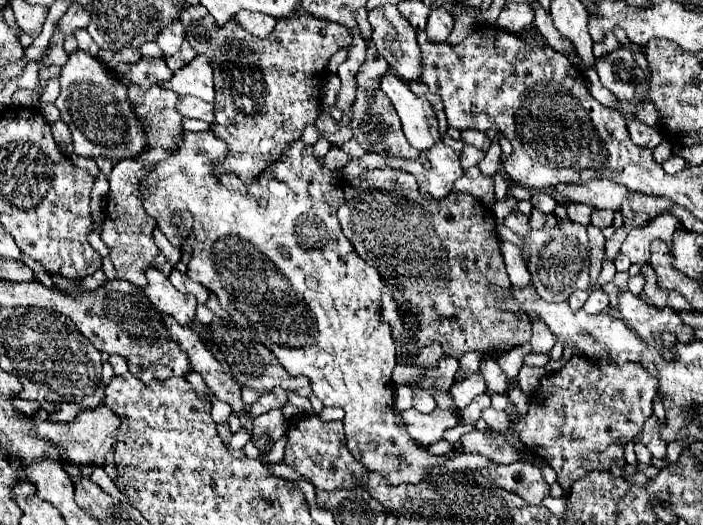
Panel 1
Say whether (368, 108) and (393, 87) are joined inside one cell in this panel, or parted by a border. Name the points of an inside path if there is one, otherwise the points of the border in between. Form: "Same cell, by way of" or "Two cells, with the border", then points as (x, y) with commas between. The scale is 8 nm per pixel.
Two cells, with the border (380, 88), (392, 102), (400, 118), (408, 143), (411, 143), (412, 147), (421, 152)

